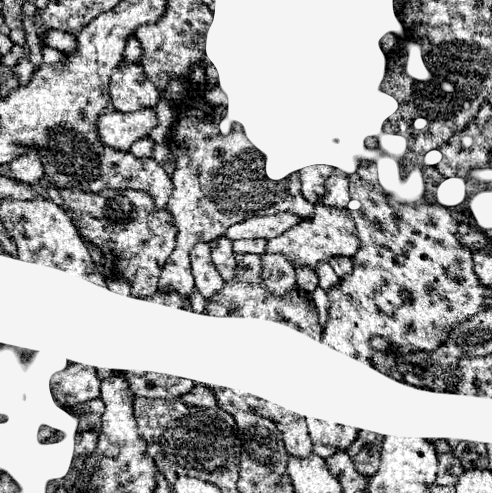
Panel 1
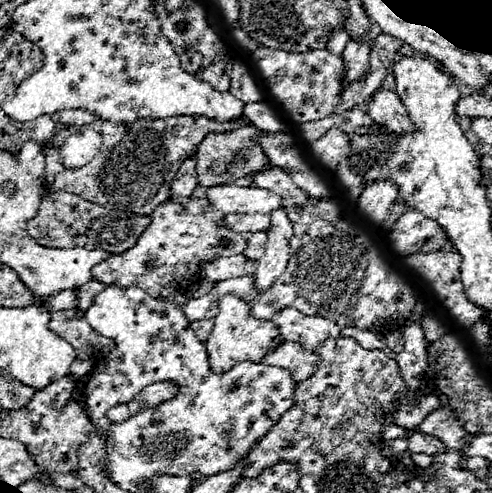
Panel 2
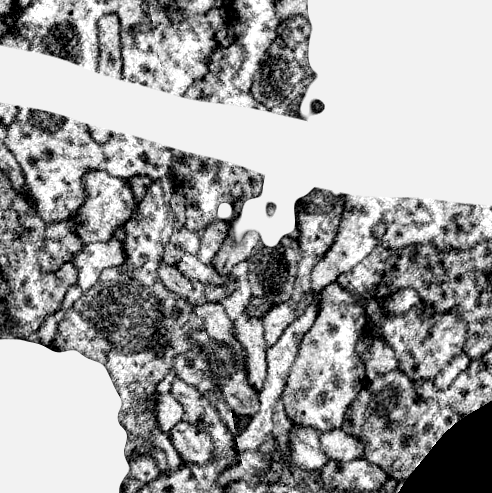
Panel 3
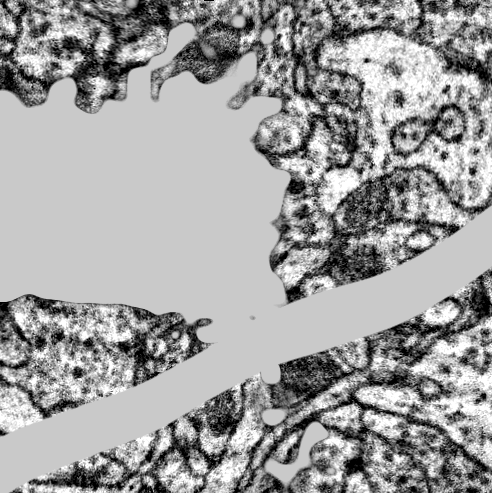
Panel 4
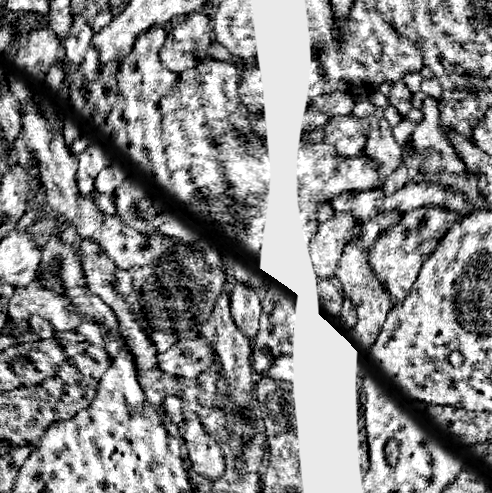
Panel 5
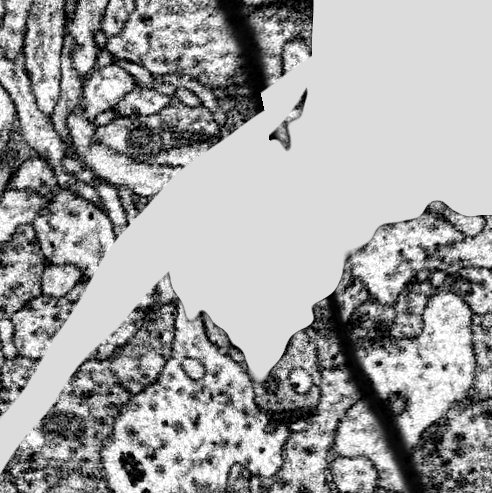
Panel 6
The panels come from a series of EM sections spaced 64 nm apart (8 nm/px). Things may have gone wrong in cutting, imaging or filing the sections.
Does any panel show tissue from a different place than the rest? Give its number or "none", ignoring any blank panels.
none

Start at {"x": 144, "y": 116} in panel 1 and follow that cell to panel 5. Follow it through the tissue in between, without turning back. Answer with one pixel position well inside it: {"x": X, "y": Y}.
{"x": 93, "y": 160}

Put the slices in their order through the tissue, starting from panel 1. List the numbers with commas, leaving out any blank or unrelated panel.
1, 2, 3, 6, 4, 5

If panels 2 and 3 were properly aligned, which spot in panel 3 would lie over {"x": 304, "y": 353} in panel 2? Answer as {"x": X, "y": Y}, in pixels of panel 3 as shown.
{"x": 70, "y": 251}

